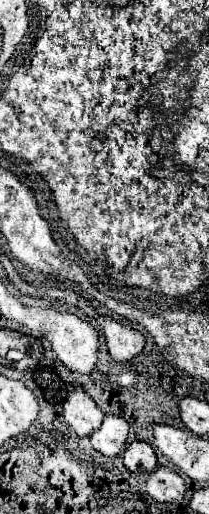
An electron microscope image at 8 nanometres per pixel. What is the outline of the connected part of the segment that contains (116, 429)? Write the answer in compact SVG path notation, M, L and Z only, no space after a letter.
M106 415L100 429L96 429L90 437L96 451L100 451L106 457L116 457L120 451L124 451L128 439L128 423L122 417Z

